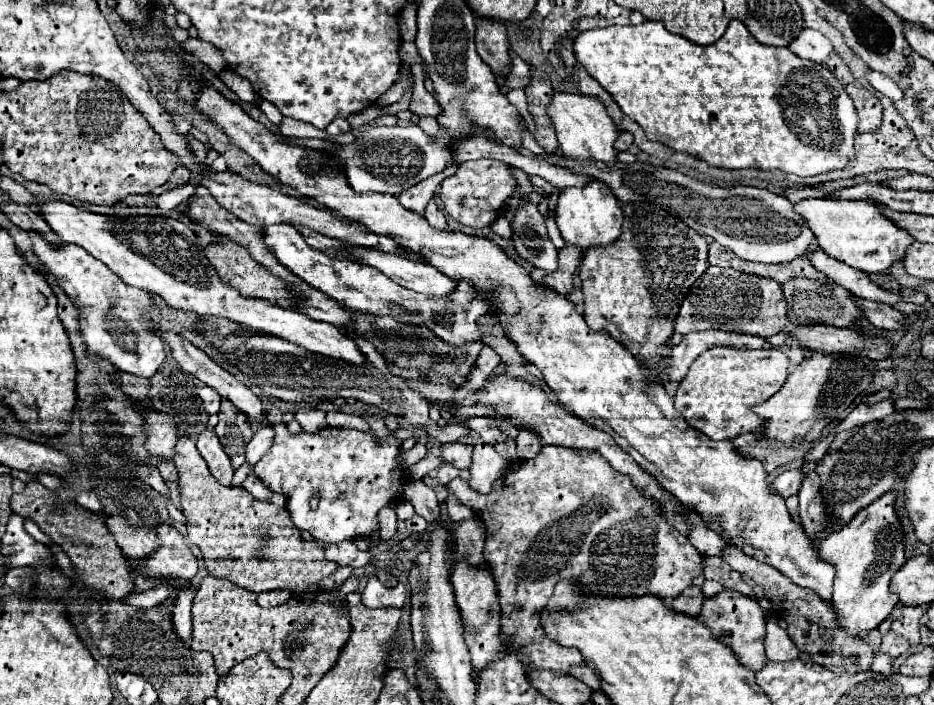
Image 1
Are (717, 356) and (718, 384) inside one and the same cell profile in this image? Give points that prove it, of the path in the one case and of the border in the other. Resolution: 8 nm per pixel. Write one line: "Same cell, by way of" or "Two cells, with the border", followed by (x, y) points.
Same cell, by way of (717, 370)

